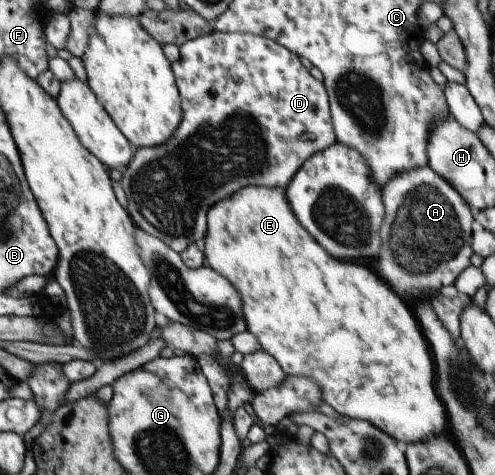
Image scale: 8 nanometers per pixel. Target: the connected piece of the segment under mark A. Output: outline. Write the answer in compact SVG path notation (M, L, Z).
M428 164L422 167L417 167L412 170L401 171L400 174L394 174L389 182L385 183L381 191L381 200L385 207L385 214L381 225L381 238L382 243L378 257L374 259L376 269L380 273L380 277L402 298L405 299L409 296L418 297L420 301L430 300L434 295L440 293L440 289L444 285L454 284L458 276L471 265L470 257L472 257L472 229L473 227L473 214L474 211L469 206L469 203L450 185L443 177L440 177Z

